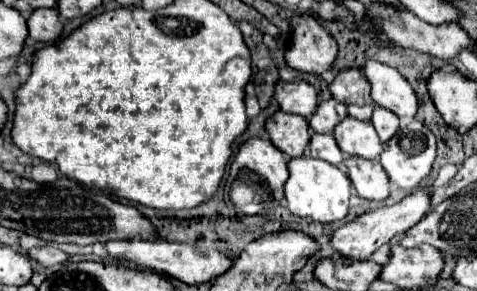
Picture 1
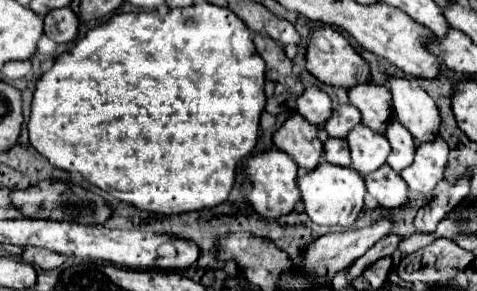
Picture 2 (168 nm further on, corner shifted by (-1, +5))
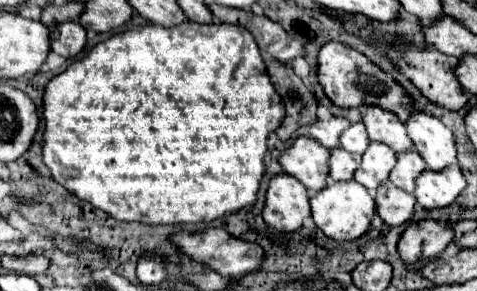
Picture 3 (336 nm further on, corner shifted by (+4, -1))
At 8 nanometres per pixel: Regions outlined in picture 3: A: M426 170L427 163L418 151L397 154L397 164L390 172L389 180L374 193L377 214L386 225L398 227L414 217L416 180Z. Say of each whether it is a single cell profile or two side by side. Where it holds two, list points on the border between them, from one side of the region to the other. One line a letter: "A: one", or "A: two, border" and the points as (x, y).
A: two, border (388, 180), (400, 189), (414, 194)

